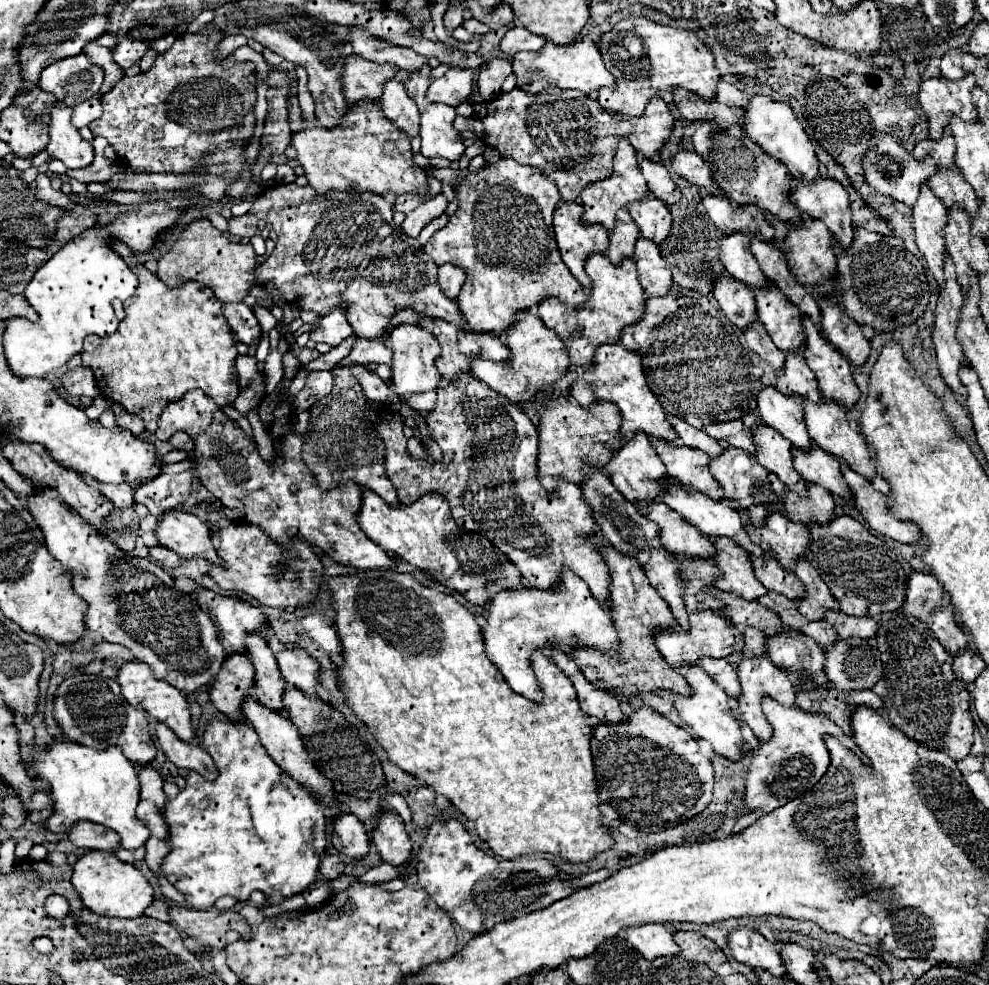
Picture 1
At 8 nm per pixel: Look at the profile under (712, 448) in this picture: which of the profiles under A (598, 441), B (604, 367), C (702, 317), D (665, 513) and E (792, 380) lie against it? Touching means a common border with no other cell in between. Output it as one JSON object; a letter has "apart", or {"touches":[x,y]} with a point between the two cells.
{"A":"apart","B":{"touches":[672,427]},"C":{"touches":[676,415]},"D":"apart","E":"apart"}

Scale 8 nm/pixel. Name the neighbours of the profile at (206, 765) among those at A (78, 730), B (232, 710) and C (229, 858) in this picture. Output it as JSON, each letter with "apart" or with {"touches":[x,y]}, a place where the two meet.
{"A":{"touches":[152,738]},"B":"apart","C":{"touches":[214,765]}}

